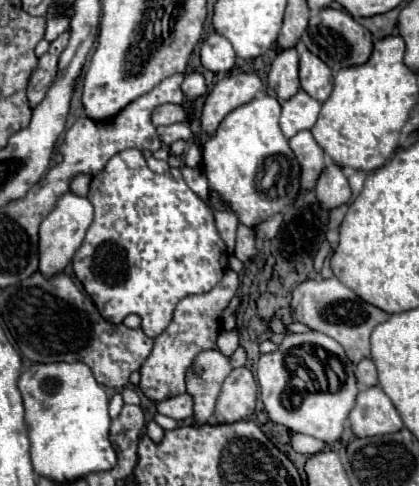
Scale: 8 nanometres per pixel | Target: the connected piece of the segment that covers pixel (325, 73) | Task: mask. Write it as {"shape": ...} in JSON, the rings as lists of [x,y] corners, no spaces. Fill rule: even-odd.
{"shape":[[[308,50],[300,54],[300,86],[318,102],[324,102],[332,92],[332,70]]]}

